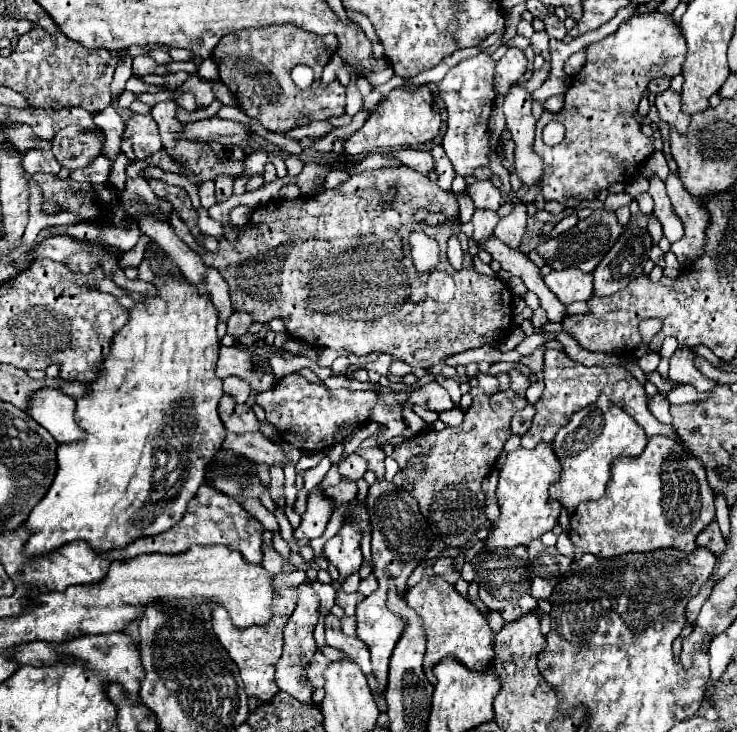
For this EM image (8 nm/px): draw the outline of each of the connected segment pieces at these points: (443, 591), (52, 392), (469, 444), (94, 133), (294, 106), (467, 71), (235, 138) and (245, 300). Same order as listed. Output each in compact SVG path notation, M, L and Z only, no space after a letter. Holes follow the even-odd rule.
M440 576L424 578L412 590L408 590L406 602L410 608L414 608L420 614L428 634L424 672L432 684L436 684L436 676L432 674L432 668L448 656L456 658L460 664L464 664L468 670L474 670L474 672L484 672L490 668L490 664L496 658L494 632L490 630L484 616L476 610L476 606L470 604L466 598L462 598L452 584L444 582Z
M40 388L34 392L32 404L28 406L28 414L44 426L56 442L74 442L84 436L82 428L74 422L74 408L76 400L68 394L60 392L58 388Z
M510 370L510 374L516 378L516 382L512 382L508 390L500 390L494 396L480 392L480 388L472 388L472 406L458 428L422 432L394 446L392 458L400 466L398 474L394 476L394 484L416 498L432 532L448 546L464 546L480 528L488 526L484 516L484 492L480 486L494 468L504 442L508 436L512 436L512 416L528 404L524 392L530 386L530 380L516 374L516 370Z
M66 126L64 130L56 132L52 140L52 152L56 160L70 170L86 168L92 164L92 160L102 154L102 146L104 136L100 134L98 126L88 132L84 132L84 128Z
M282 24L226 34L216 44L212 56L218 64L222 84L230 88L236 102L240 104L240 110L250 118L256 118L266 130L284 134L296 128L302 116L316 122L344 114L344 86L338 80L332 84L322 82L322 70L334 56L336 46L338 38L334 34L318 36L290 24ZM298 64L310 66L314 70L314 82L306 90L300 90L290 78L290 70Z
M478 54L454 66L446 78L438 84L440 98L448 110L448 128L442 140L446 156L452 160L456 174L470 176L478 166L490 164L490 130L488 118L494 106L494 66L496 62L488 54Z
M206 118L192 124L186 124L176 140L192 140L192 142L220 142L220 144L240 144L246 142L252 134L240 124L222 118Z
M408 166L380 168L352 174L340 188L324 190L320 196L268 202L260 208L254 208L250 222L242 228L236 228L238 238L234 246L222 234L218 238L218 250L202 254L202 262L208 268L218 270L228 282L234 312L248 312L254 322L268 324L270 320L280 318L290 338L308 342L310 346L346 350L356 356L384 352L410 366L432 368L444 362L444 358L450 354L466 352L486 344L500 344L512 328L510 286L498 278L480 276L474 270L472 256L468 252L468 238L458 228L458 202L452 192L440 190L436 182ZM388 186L398 190L392 204L380 202ZM420 208L426 212L442 212L446 222L438 226L416 222L414 214ZM414 230L422 230L426 236L438 242L440 262L436 270L450 272L458 286L450 304L436 304L426 296L426 278L414 268L408 244L408 234ZM450 236L458 236L464 250L464 264L460 270L454 270L446 260L446 242Z

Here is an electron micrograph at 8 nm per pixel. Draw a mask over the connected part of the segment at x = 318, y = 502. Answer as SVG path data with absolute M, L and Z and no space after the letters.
M316 486L308 494L308 508L302 516L302 524L294 532L294 538L302 544L308 544L312 538L322 536L332 512L334 512L332 498L328 498L324 494L324 490L318 490L318 486Z

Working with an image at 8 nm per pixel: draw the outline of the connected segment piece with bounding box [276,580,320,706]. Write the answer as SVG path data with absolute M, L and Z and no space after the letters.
M302 582L298 586L298 606L294 610L294 614L290 616L288 624L284 626L284 654L282 654L282 660L276 664L276 684L280 690L288 692L290 696L294 696L296 700L304 702L304 704L310 704L314 706L312 702L312 694L314 694L314 686L310 686L310 682L306 680L306 672L304 668L312 662L312 656L316 654L318 646L314 642L314 628L318 624L318 612L320 608L320 598L318 594L312 590L310 582Z

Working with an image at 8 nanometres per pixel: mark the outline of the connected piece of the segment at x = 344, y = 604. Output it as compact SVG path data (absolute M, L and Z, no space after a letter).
M338 592L338 598L336 598L336 604L340 608L344 608L346 616L354 616L356 612L356 604L362 600L364 596L360 592L354 592L354 594L344 594L344 592Z

